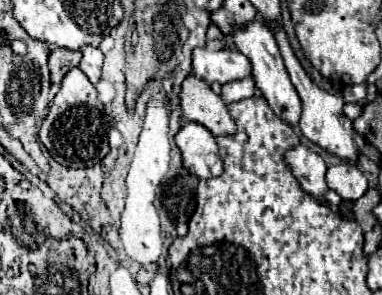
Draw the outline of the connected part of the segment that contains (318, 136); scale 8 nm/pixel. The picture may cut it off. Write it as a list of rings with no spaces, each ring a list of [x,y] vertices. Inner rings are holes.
[[[280,19],[268,21],[266,25],[270,27],[272,35],[276,37],[276,43],[278,43],[278,47],[280,47],[280,55],[282,55],[284,65],[286,65],[286,71],[288,71],[288,75],[290,75],[290,79],[292,79],[292,85],[296,87],[296,91],[298,91],[298,95],[300,95],[300,99],[302,99],[302,119],[300,119],[300,123],[298,123],[302,135],[304,135],[308,141],[320,145],[322,149],[326,149],[328,153],[332,153],[332,155],[336,155],[336,157],[340,157],[340,159],[356,159],[358,153],[362,153],[362,147],[366,145],[366,141],[352,129],[352,121],[342,113],[344,97],[342,97],[340,93],[328,93],[328,91],[324,91],[324,89],[320,89],[320,87],[316,87],[316,85],[312,83],[312,79],[306,75],[306,71],[304,71],[302,65],[298,63],[298,59],[296,59],[296,55],[294,55],[294,51],[292,51],[292,47],[290,47],[288,35],[286,35]]]

